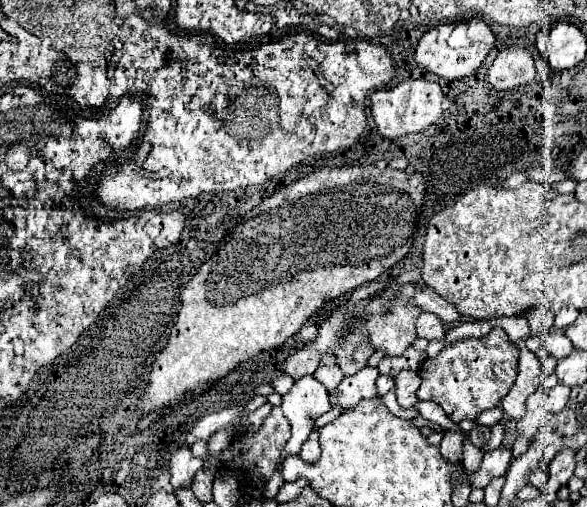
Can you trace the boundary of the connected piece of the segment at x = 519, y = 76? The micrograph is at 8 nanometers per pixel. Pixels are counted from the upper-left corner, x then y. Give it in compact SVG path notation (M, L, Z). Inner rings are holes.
M508 47L500 51L488 69L488 81L498 91L526 85L534 77L536 77L534 59L522 47Z

